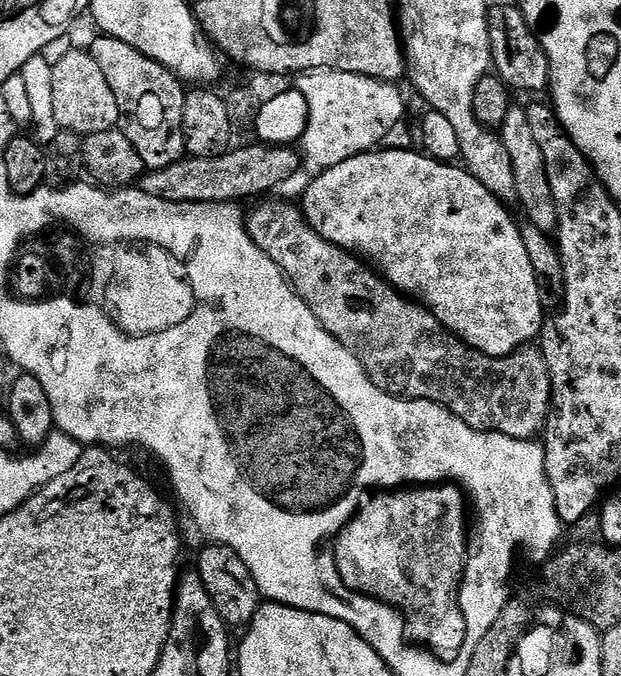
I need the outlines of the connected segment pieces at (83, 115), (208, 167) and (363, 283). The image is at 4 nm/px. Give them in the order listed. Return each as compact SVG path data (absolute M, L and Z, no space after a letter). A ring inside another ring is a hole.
M74 50L62 58L62 62L52 65L54 118L57 126L65 132L75 132L83 138L90 134L102 134L102 130L117 127L120 122L118 98L110 90L110 82L106 82L106 74L94 62L91 51Z
M252 142L249 148L233 147L214 158L185 158L174 162L174 166L145 171L138 181L140 191L166 202L175 204L236 204L240 200L248 200L251 196L264 198L275 193L286 178L290 178L298 167L298 156L291 147L269 146Z
M264 198L257 204L260 205L258 205L252 213L249 211L246 216L250 238L260 249L267 252L268 257L284 271L284 277L288 279L293 290L302 298L302 302L306 302L306 306L310 306L314 318L318 318L318 322L321 326L324 327L335 340L342 342L342 346L346 346L346 350L350 350L350 354L354 354L354 358L358 358L358 362L364 367L366 374L374 382L374 386L378 386L383 392L388 392L391 396L399 396L401 400L425 400L426 402L434 402L438 406L450 410L450 414L454 414L459 420L466 422L466 426L477 428L479 432L495 432L497 436L509 436L515 440L531 440L539 437L541 433L543 433L544 425L547 424L552 410L552 383L550 382L550 370L544 361L544 353L540 351L539 347L529 346L527 348L519 348L514 354L503 356L502 358L487 356L478 350L469 348L468 345L458 339L453 332L442 327L442 325L428 313L427 308L425 308L423 304L397 292L383 276L373 271L365 261L357 258L351 252L347 252L338 246L334 246L330 242L326 242L326 238L322 238L308 224L308 219L304 217L303 211L301 211L295 203L279 198Z

